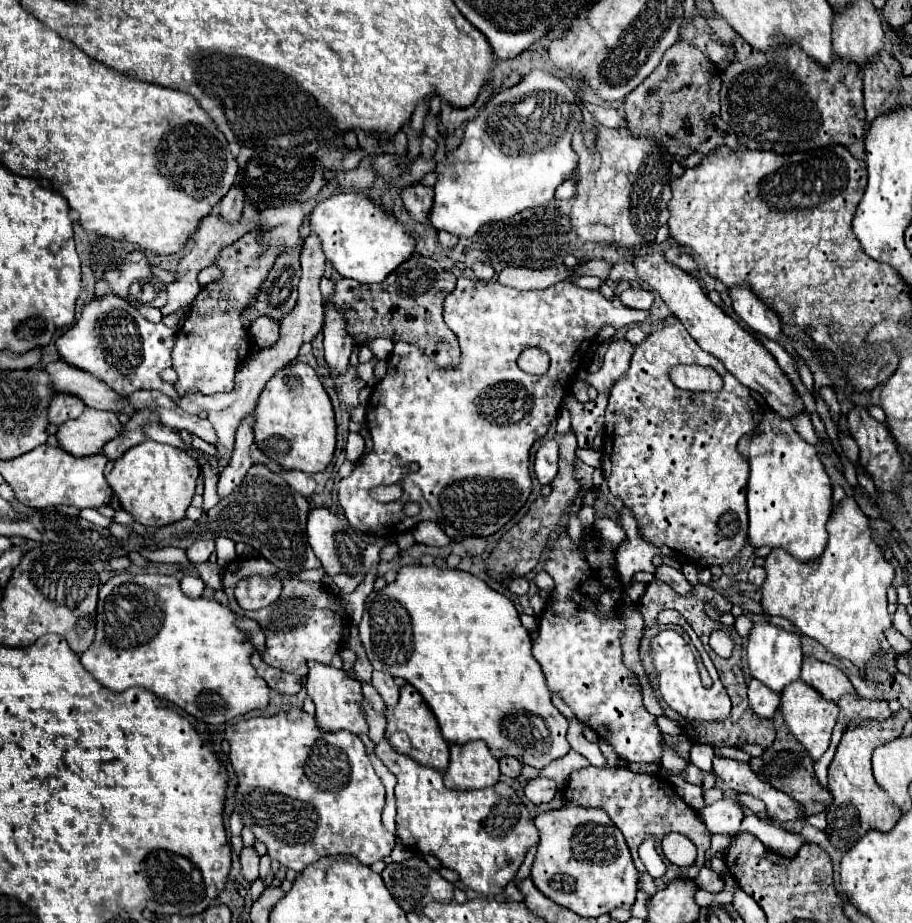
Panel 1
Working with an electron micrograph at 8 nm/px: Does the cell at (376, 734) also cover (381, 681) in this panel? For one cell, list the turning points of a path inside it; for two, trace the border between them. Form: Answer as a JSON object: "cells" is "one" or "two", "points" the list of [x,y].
{"cells":"two","points":[[371,684],[377,690],[377,693],[381,696],[381,699],[383,699],[384,704],[388,708]]}

